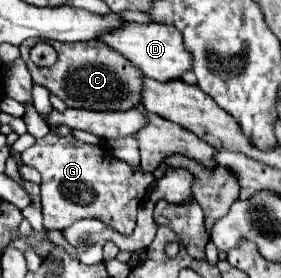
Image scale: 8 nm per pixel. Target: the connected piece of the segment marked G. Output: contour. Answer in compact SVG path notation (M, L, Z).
M49 132L21 154L23 164L33 166L41 174L43 226L47 230L65 230L87 218L101 220L121 234L131 234L135 214L145 198L145 188L155 180L153 174L135 174L125 162L105 156L101 146L83 144L73 136L61 138Z

